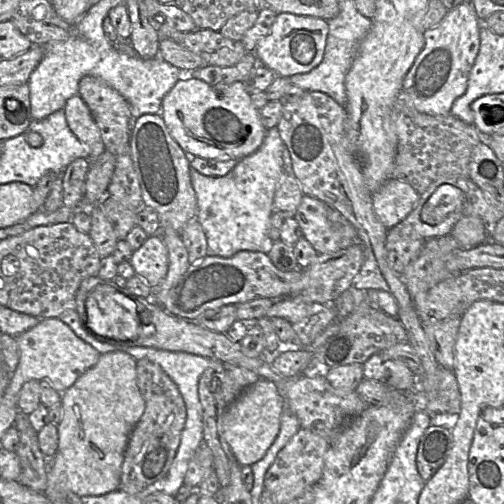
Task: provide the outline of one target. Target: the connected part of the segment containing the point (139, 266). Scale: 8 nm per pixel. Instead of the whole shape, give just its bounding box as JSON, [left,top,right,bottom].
[129,235,168,287]

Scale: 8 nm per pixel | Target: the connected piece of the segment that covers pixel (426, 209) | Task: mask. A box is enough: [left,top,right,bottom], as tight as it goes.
[420,185,464,224]

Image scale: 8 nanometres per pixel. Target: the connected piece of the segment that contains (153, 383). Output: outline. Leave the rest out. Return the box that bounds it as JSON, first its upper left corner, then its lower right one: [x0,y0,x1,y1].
[119,359,187,495]

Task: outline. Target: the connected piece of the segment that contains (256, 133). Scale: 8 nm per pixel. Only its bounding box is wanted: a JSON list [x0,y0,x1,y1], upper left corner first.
[160,77,267,160]

